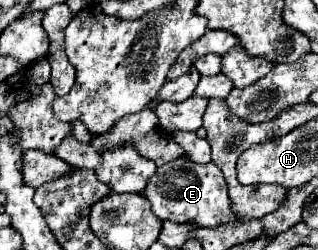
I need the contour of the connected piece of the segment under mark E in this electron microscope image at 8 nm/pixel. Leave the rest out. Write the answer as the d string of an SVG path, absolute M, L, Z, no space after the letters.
M188 158L172 160L156 170L156 174L150 178L144 196L152 204L152 212L160 220L172 220L178 224L196 224L204 228L218 228L224 224L242 222L234 210L232 202L228 198L226 182L222 172L216 164L194 164Z

